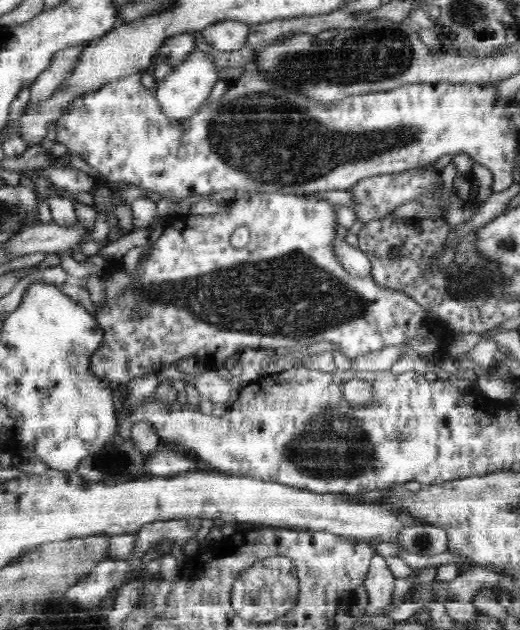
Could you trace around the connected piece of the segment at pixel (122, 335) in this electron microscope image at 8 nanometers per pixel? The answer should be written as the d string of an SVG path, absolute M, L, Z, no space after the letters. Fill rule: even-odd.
M241 192L240 195L231 202L228 209L211 215L191 215L186 222L172 220L164 224L164 230L161 236L156 239L147 258L140 259L136 265L137 272L128 278L121 262L104 272L104 283L106 291L106 300L101 307L96 306L95 320L100 329L104 331L103 343L96 350L91 359L91 372L94 375L102 377L108 381L117 381L128 383L138 376L157 373L166 365L174 365L180 358L186 356L194 357L197 364L204 370L214 371L223 368L224 361L233 354L239 355L244 348L264 348L268 350L282 349L286 346L309 346L317 342L332 342L338 345L336 350L342 352L349 360L354 360L360 355L378 350L380 347L392 345L406 345L409 338L418 340L428 340L438 344L438 350L446 353L448 343L452 339L452 333L448 329L440 328L434 319L430 319L425 308L419 305L412 297L392 288L378 286L372 276L368 278L354 278L342 265L336 260L332 242L336 238L336 213L334 213L334 204L322 198L308 198L308 195L281 194L280 192ZM241 225L246 225L250 231L249 241L243 248L235 248L230 243L230 236L234 229Z

